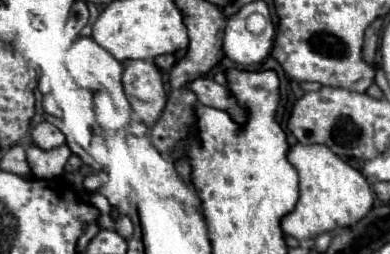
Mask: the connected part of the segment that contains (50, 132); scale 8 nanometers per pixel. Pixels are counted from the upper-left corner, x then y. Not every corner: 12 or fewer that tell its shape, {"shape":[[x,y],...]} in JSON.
{"shape":[[49,122],[31,130],[33,146],[51,150],[65,144],[65,136]]}

